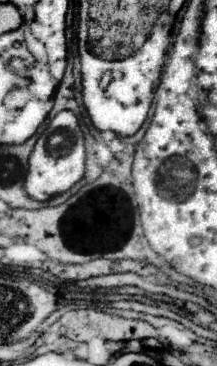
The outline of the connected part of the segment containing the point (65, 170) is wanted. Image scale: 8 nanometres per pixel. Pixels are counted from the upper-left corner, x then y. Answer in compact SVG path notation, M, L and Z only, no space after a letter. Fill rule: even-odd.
M60 111L38 137L34 151L28 161L28 173L24 179L26 193L36 201L48 201L54 195L68 191L84 175L84 137L78 125L78 119L72 111Z

